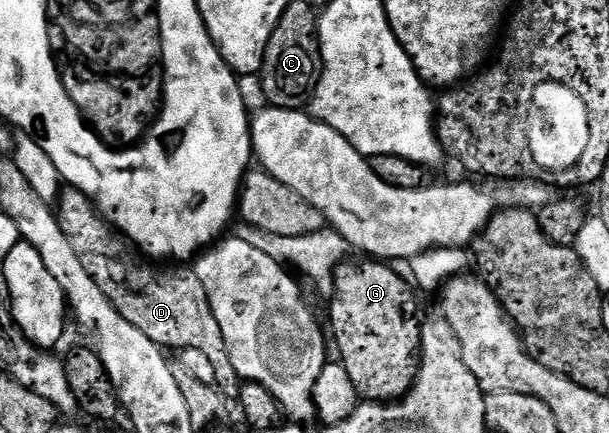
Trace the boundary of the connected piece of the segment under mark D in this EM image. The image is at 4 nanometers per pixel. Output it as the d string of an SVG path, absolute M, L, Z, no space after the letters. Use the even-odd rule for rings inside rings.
M67 185L60 190L57 214L65 237L69 237L69 245L73 245L81 265L85 265L85 273L97 281L101 293L109 297L117 313L161 348L201 349L213 364L215 386L226 395L238 396L241 380L237 369L233 369L229 349L225 349L225 337L221 337L221 325L217 325L217 317L213 317L201 277L197 277L197 273L187 265L167 265L164 271L158 271L155 268L158 266L136 253L131 244L100 215L95 202L76 187Z

